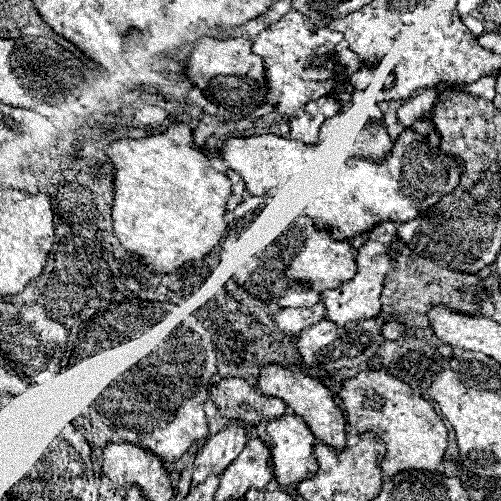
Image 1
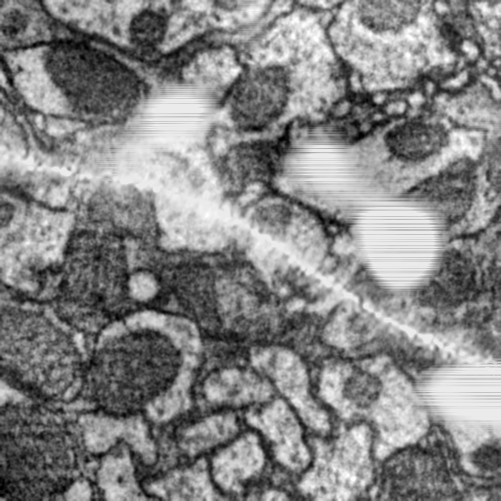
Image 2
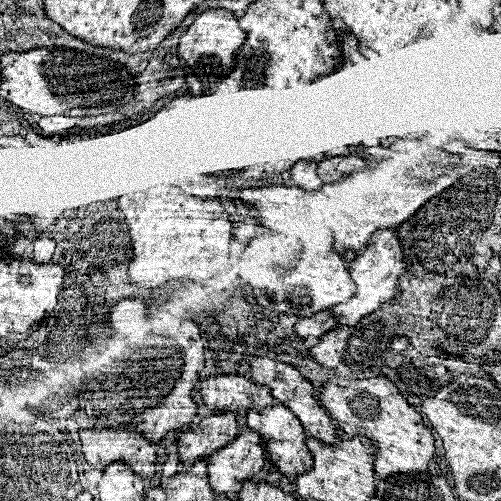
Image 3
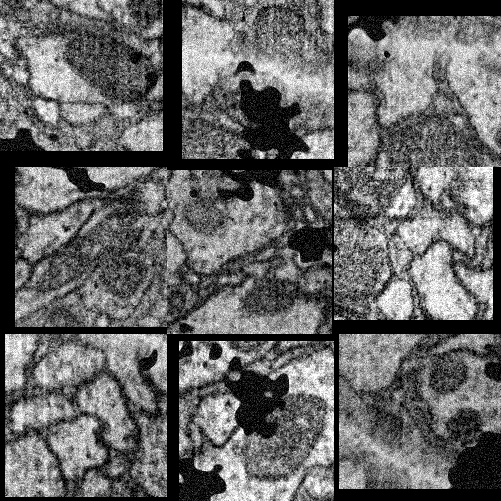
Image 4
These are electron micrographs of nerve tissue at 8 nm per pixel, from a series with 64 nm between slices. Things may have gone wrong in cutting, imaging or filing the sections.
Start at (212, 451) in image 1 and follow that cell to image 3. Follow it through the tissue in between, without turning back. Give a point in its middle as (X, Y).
(216, 431)

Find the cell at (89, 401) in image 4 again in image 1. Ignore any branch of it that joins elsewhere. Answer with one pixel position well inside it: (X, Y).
(288, 437)

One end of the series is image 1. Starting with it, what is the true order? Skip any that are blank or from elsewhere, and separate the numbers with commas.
1, 3, 2, 4

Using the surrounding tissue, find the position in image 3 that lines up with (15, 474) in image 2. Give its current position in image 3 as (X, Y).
(14, 485)

